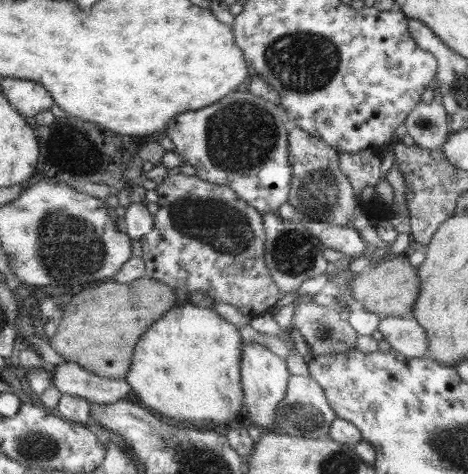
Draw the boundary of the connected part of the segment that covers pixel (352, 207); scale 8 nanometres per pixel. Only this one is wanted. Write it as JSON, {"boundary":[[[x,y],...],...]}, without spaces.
{"boundary":[[[295,128],[288,131],[286,142],[287,162],[291,169],[287,202],[293,206],[296,214],[312,222],[325,222],[331,226],[350,225],[358,210],[354,189],[338,167],[337,151],[321,139]]]}

